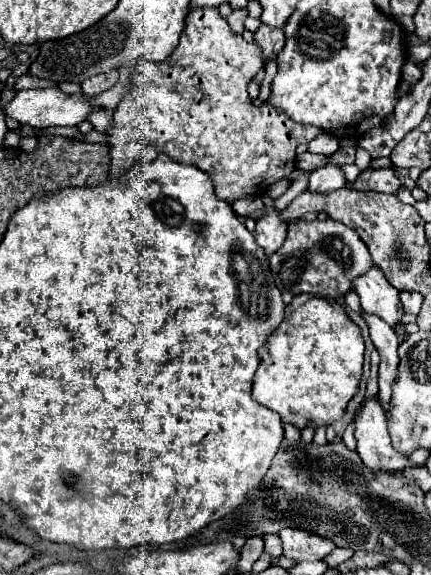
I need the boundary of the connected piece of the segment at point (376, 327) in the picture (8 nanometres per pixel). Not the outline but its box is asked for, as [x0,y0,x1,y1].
[363,311,399,409]

